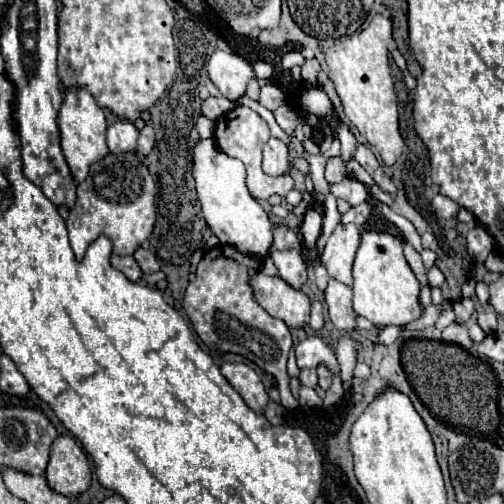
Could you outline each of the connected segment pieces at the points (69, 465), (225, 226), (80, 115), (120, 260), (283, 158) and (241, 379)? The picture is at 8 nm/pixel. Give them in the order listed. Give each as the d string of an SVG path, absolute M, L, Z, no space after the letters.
M59 435L53 441L45 477L49 487L65 497L79 495L89 487L91 469L87 455L71 435Z
M213 137L199 139L193 147L193 179L197 187L197 199L203 209L203 217L211 231L225 245L233 245L247 255L265 257L271 247L273 231L271 221L263 207L251 197L245 185L245 165L243 161L225 155Z
M85 89L65 91L65 99L63 99L63 105L59 111L59 129L61 129L61 147L63 147L65 159L71 167L75 181L81 183L81 181L85 181L89 167L109 155L109 147L105 141L105 133L107 133L105 113L95 103L95 99L91 97L89 91L85 91Z
M113 255L111 257L111 265L117 269L117 271L121 271L129 281L141 281L141 269L139 269L139 265L135 263L135 259L133 257L129 257L129 255L125 255L125 257L119 257L119 255Z
M271 137L263 149L263 171L267 175L283 175L289 167L287 145L281 139Z
M223 363L221 373L227 377L227 381L235 387L235 391L245 399L245 403L255 411L263 413L265 405L269 401L269 395L261 383L261 377L251 369L249 365L239 363Z

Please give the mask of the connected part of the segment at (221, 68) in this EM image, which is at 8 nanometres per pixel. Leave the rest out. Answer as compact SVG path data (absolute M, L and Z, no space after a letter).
M217 49L207 63L209 79L217 85L217 89L231 101L237 101L245 95L247 83L255 77L249 61L235 53L227 53Z

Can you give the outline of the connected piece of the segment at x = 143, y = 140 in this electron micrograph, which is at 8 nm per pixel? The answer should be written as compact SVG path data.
M147 123L147 125L139 131L139 147L137 147L137 151L147 157L147 155L153 151L153 147L155 147L155 131L153 131L153 127Z

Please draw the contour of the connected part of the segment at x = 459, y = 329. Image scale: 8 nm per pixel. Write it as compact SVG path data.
M451 323L449 327L445 327L443 329L443 341L455 343L455 345L467 349L467 351L473 351L473 347L475 347L475 343L471 341L469 331L467 331L467 327L463 323Z

